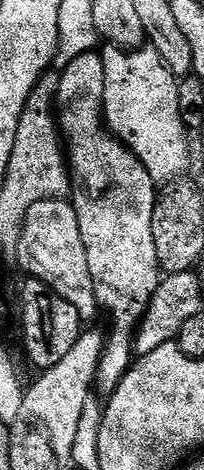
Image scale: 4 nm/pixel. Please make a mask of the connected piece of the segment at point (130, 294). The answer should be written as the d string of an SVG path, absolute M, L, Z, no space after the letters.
M98 51L86 52L81 54L81 58L73 58L73 62L69 62L69 66L59 72L59 89L55 95L57 123L65 141L65 155L73 185L73 203L77 222L81 226L81 242L85 242L85 254L89 258L89 274L93 274L100 309L111 315L111 333L106 333L101 362L95 375L94 391L103 398L115 393L121 378L125 378L131 369L135 333L161 279L157 246L153 242L157 181L131 153L131 149L116 140L115 135L105 127L103 99L106 65L106 59Z

